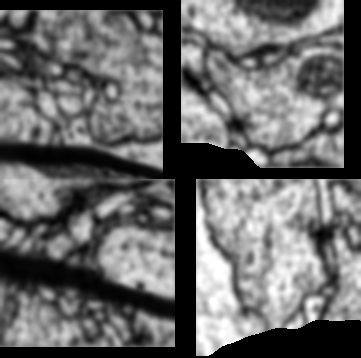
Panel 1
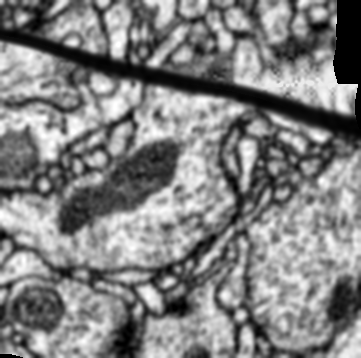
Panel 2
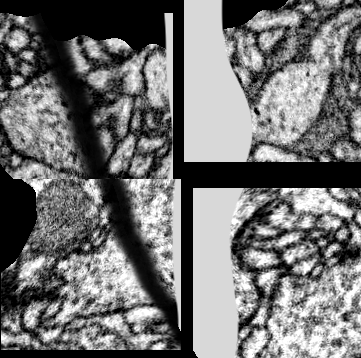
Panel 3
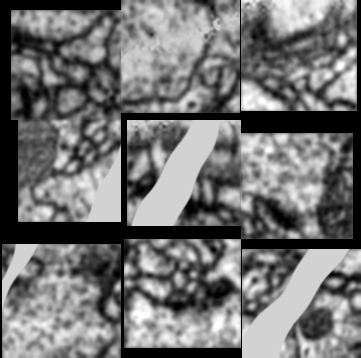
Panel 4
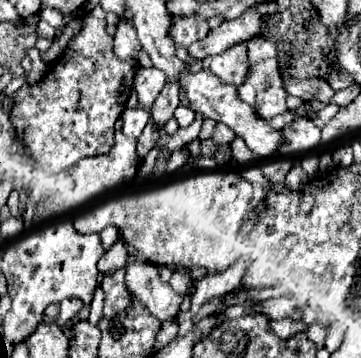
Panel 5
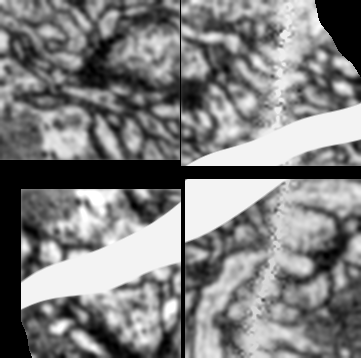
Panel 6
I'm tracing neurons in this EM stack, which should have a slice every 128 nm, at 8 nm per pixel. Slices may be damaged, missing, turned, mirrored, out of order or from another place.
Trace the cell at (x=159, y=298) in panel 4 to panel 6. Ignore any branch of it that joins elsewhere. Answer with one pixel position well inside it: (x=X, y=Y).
(x=247, y=101)

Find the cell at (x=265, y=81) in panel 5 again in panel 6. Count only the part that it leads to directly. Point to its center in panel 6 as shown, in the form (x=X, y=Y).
(x=299, y=266)

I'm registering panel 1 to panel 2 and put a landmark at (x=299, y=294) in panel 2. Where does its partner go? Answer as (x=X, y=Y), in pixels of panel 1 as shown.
(x=271, y=258)

